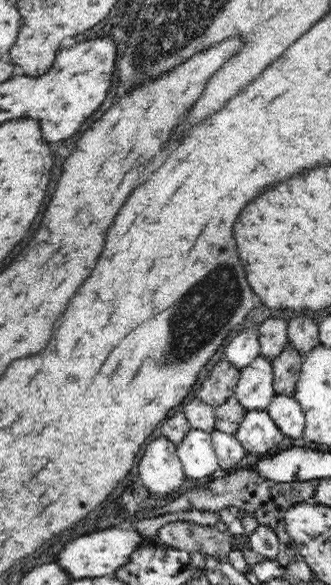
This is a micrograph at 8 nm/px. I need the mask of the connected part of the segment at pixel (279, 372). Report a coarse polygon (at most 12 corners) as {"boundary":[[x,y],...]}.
{"boundary":[[288,342],[272,359],[275,395],[294,394],[302,356]]}

